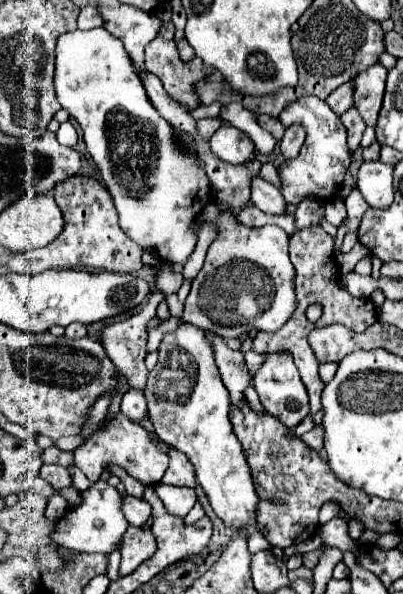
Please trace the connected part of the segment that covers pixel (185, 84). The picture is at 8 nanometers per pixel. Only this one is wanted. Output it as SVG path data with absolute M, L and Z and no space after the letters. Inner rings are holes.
M164 22L162 28L160 28L160 32L158 32L158 36L150 42L150 46L146 46L144 66L146 66L148 72L152 72L154 76L158 76L158 78L162 80L166 92L168 92L174 100L178 100L182 106L186 106L186 108L190 108L190 110L194 110L194 108L200 106L198 100L196 100L196 96L194 96L194 84L196 84L200 78L204 78L204 76L208 76L208 74L214 72L210 66L204 68L204 66L202 66L202 60L198 60L198 58L194 58L190 64L184 64L184 62L180 60L178 50L176 50L176 42L174 42L174 24L172 24L172 22Z

